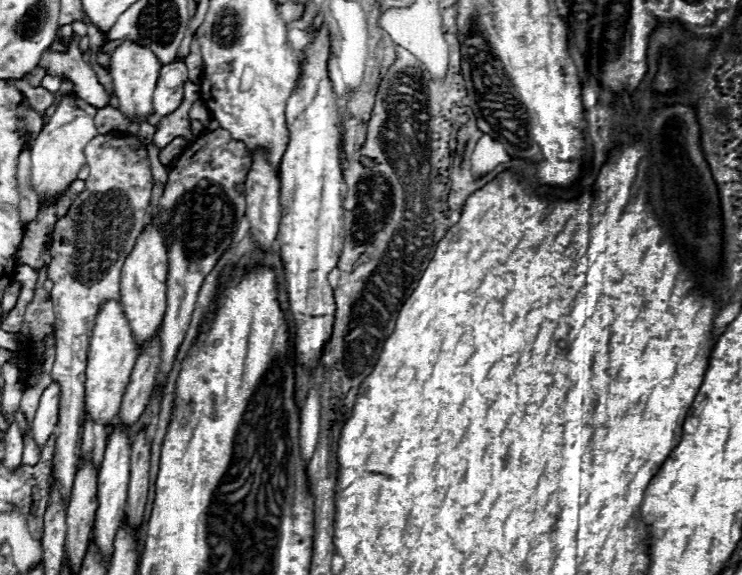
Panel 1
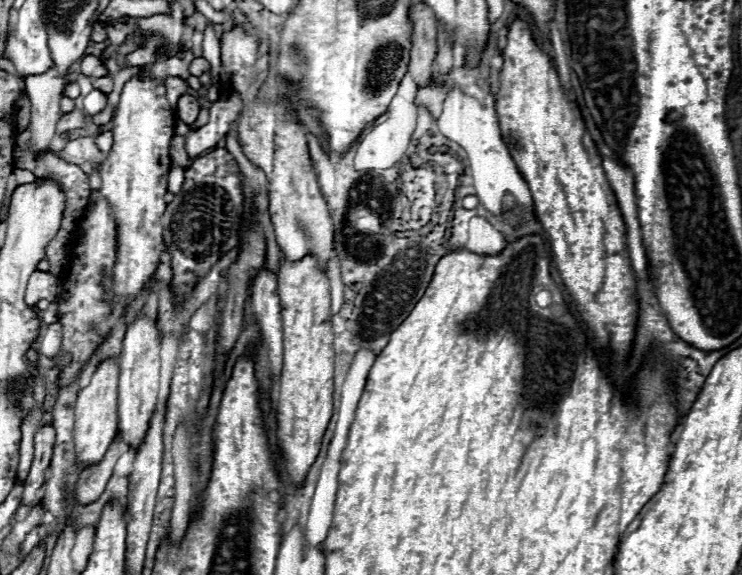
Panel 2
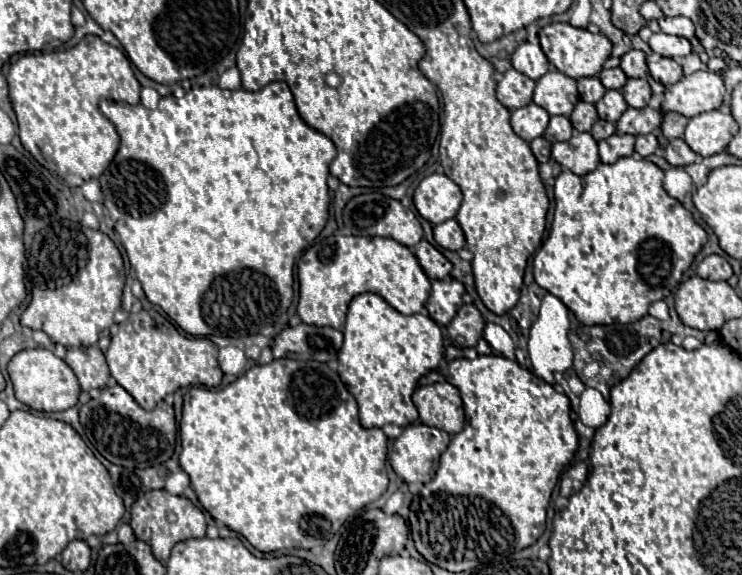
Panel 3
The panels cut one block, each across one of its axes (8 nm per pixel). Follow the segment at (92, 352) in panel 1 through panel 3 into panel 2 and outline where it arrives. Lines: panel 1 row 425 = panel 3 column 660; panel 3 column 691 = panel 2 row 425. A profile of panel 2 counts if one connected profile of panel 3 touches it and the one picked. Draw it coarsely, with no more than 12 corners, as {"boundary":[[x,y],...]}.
{"boundary":[[118,362],[96,366],[74,404],[76,456],[98,462],[118,428]]}

